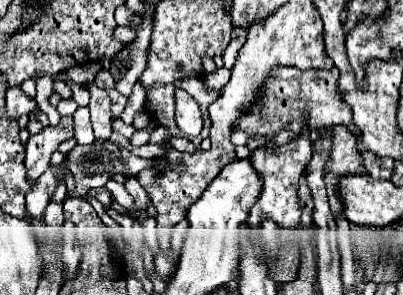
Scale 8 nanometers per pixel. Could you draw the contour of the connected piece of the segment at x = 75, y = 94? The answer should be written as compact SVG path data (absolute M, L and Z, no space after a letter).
M66 77L63 78L63 81L68 84L72 91L72 98L74 101L81 106L87 106L90 102L90 95L89 92L83 88L82 86L79 86L77 84L74 84L70 80L68 80Z

